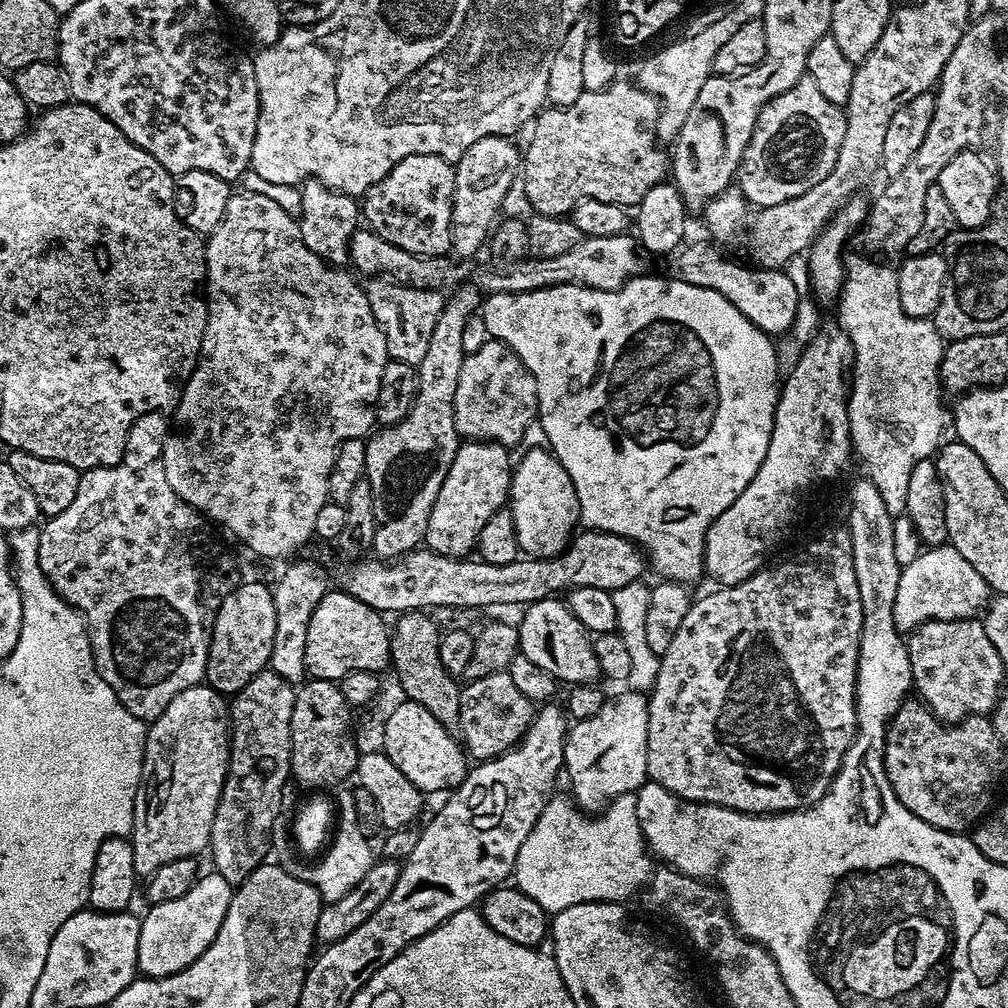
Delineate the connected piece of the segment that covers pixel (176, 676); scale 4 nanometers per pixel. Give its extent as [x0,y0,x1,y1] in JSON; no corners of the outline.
[38,412,242,723]

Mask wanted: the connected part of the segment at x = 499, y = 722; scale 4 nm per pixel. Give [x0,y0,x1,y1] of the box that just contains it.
[460,670,536,760]

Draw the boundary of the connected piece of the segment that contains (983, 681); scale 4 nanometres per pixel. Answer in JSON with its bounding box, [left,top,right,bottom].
[908,617,1006,722]

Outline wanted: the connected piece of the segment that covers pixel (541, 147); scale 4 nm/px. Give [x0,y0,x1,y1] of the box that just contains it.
[522,82,670,218]

